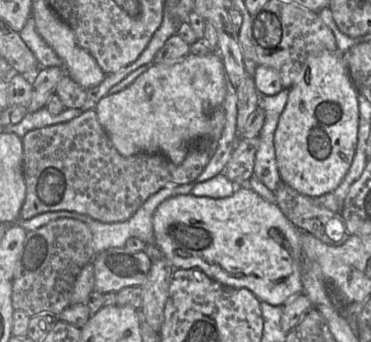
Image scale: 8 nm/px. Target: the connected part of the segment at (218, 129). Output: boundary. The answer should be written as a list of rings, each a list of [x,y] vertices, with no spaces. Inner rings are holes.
[[[224,108],[215,109],[211,115],[211,131],[195,143],[180,165],[173,164],[167,157],[159,153],[122,156],[101,126],[95,110],[84,111],[65,123],[31,130],[22,137],[26,196],[19,218],[28,220],[45,212],[66,210],[88,215],[105,223],[127,221],[150,196],[160,189],[194,183],[197,180],[217,150],[225,122]]]

